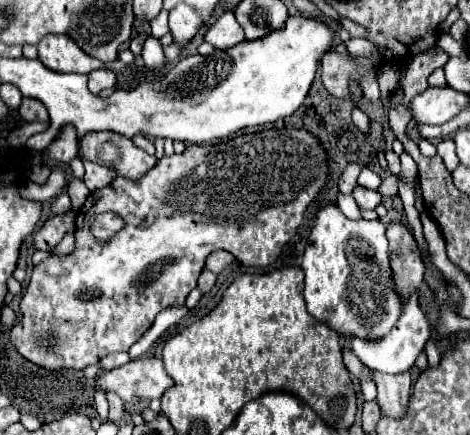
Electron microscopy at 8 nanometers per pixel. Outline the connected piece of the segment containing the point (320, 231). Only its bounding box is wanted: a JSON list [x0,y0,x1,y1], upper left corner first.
[304,206,402,340]

